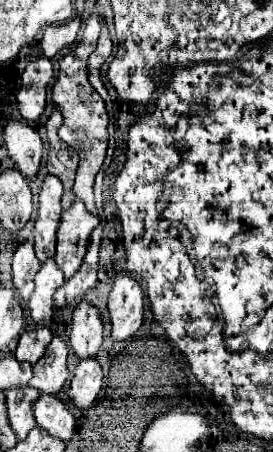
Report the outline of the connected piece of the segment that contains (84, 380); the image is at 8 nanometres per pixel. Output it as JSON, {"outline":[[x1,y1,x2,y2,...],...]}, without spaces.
{"outline":[[89,356,89,360,79,360,75,368,75,376,71,380,69,396,73,398,77,408,87,408,97,400,97,394,103,384,103,370,95,356]]}

